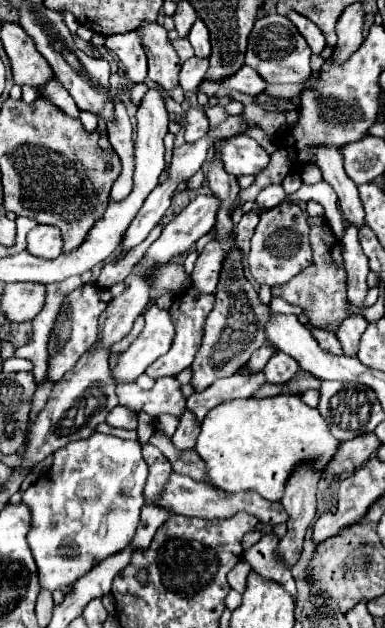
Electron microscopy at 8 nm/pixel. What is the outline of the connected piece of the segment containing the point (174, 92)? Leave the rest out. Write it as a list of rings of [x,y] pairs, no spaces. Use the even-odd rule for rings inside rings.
[[[145,23],[137,29],[137,35],[141,37],[149,59],[149,79],[153,79],[167,93],[167,97],[183,103],[183,89],[179,87],[181,61],[167,39],[165,27],[157,23]]]

